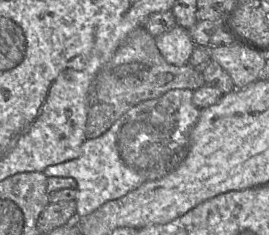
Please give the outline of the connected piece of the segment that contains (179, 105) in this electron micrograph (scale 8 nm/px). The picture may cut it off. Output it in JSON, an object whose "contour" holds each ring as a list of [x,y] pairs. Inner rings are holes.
{"contour":[[[173,89],[162,96],[141,102],[121,116],[103,135],[86,139],[80,157],[47,167],[43,173],[49,177],[72,177],[77,181],[78,197],[76,219],[93,213],[106,202],[121,198],[142,184],[157,180],[175,171],[189,152],[190,133],[201,111],[192,101],[190,89]]]}

